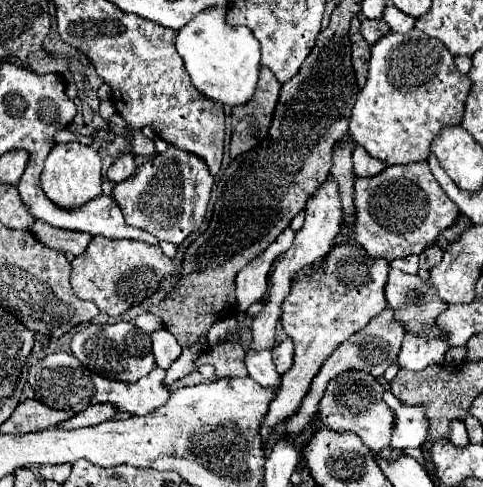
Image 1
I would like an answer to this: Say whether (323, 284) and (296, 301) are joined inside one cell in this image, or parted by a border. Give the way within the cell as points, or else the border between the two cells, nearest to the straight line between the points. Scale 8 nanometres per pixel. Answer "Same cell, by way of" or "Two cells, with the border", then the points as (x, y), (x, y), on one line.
Same cell, by way of (308, 288)

